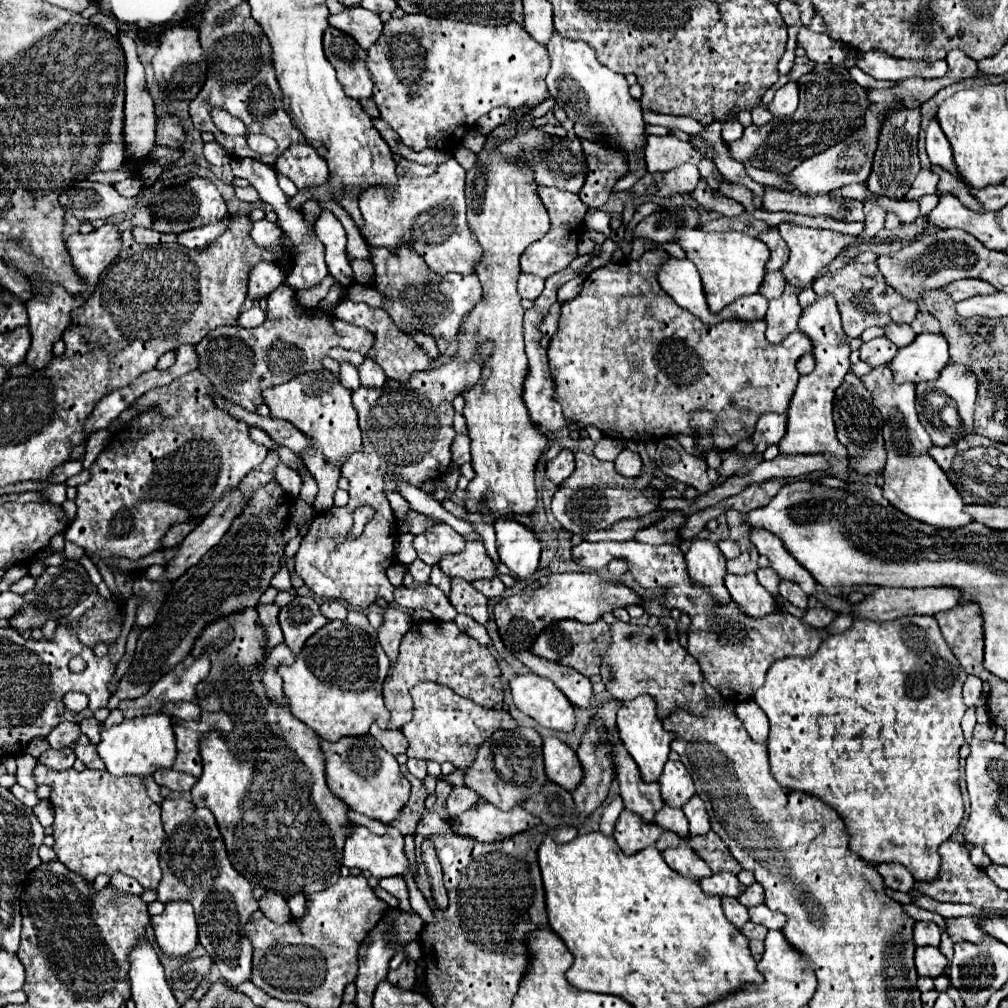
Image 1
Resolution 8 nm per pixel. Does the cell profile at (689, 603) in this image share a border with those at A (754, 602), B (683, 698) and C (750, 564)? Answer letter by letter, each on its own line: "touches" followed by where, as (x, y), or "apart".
A: touches (749, 615)
B: touches (696, 661)
C: apart

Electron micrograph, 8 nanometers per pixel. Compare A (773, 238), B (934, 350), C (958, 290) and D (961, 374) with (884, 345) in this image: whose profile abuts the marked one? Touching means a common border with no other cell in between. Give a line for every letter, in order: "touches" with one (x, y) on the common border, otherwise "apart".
A: apart
B: touches (893, 357)
C: apart
D: apart

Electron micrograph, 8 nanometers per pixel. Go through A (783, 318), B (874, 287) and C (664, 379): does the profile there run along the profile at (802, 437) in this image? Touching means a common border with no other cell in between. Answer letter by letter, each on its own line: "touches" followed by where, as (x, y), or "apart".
A: touches (799, 317)
B: touches (837, 308)
C: touches (809, 338)

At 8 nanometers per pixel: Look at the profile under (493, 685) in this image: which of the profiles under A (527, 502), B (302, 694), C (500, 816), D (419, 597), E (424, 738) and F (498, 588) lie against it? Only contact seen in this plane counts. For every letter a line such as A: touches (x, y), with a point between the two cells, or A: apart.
A: apart
B: touches (383, 699)
C: apart
D: touches (443, 620)
E: touches (445, 686)
F: apart

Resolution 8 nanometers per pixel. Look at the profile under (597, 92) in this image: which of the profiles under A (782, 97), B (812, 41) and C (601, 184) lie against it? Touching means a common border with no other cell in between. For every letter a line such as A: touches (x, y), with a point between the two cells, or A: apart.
A: apart
B: apart
C: touches (614, 145)

